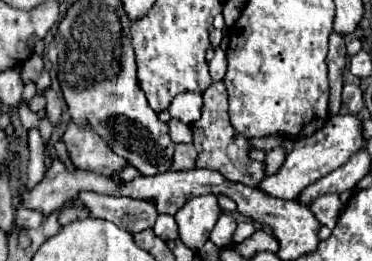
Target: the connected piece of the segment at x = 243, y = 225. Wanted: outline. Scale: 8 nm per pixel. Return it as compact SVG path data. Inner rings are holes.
M239 222L239 224L237 224L237 230L235 230L235 234L233 234L233 242L239 244L239 242L243 242L245 238L249 238L253 232L255 232L253 222Z

